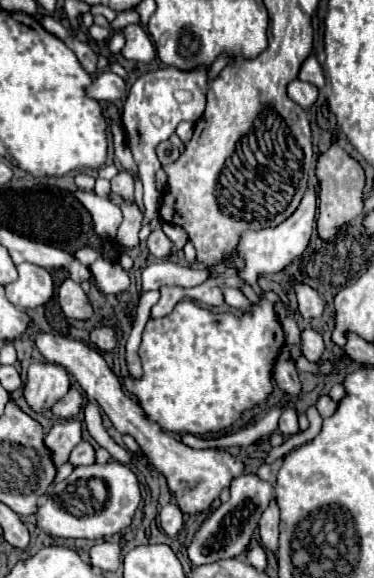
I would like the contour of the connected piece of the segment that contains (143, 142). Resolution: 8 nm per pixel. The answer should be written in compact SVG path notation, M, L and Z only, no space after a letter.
M161 68L143 74L129 90L127 102L123 106L123 128L129 138L129 146L133 152L133 158L137 162L141 180L143 180L143 226L147 226L153 218L159 214L159 204L161 204L161 192L155 188L155 172L161 168L155 146L163 140L167 140L179 122L189 120L195 122L203 116L205 110L205 92L207 92L207 70L193 70L193 72L181 72L177 68Z

